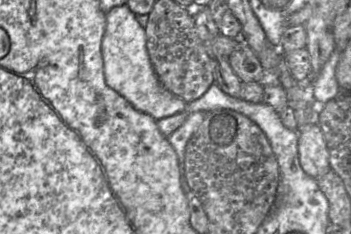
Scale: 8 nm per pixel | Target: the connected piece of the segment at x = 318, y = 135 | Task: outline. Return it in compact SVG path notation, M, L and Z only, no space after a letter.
M307 124L297 129L300 166L310 177L318 180L331 168L325 138L318 124Z

